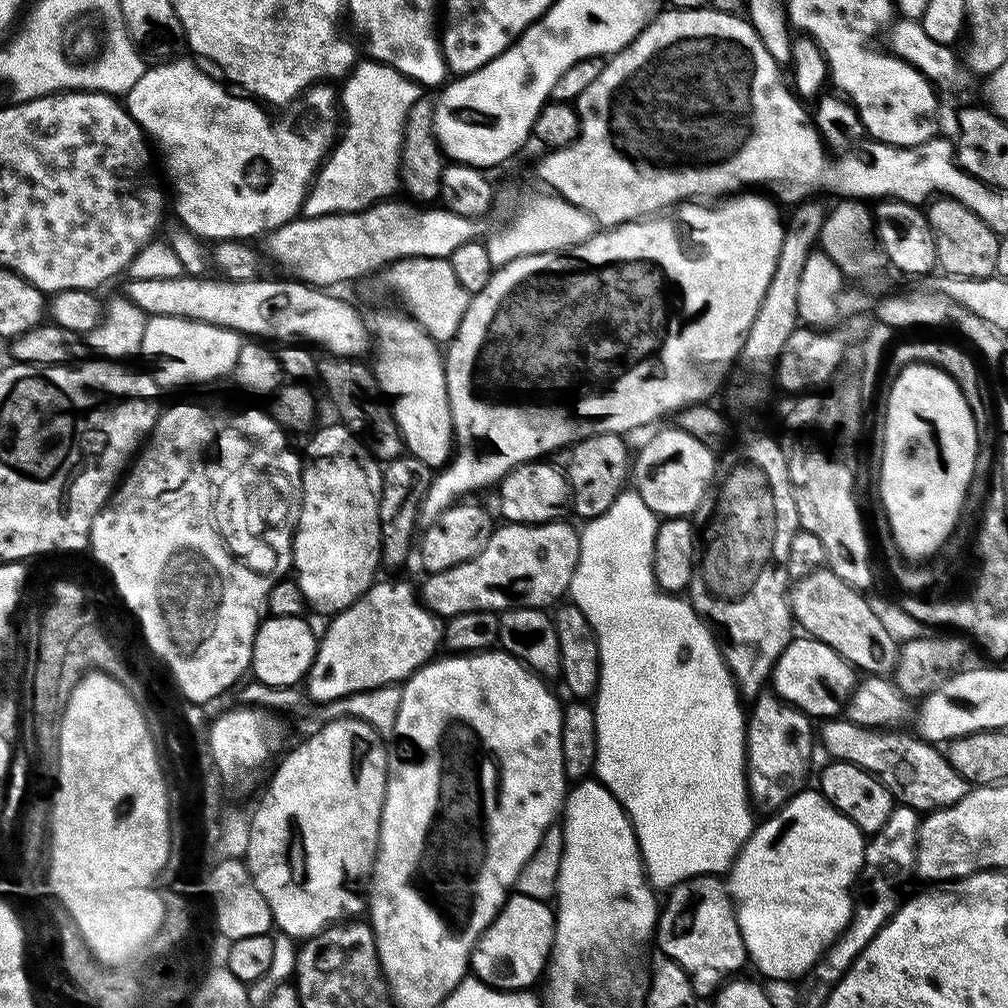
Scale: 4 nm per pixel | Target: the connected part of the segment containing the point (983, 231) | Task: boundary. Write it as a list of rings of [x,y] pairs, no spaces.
[[[937,197],[926,210],[928,225],[935,242],[936,261],[939,269],[949,276],[968,279],[989,279],[995,273],[999,235],[968,207],[962,206],[956,199]]]

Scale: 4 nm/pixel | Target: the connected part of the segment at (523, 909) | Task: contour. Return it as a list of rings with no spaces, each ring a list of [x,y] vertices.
[[[512,894],[508,896],[508,898],[501,905],[499,912],[497,912],[492,921],[490,921],[489,924],[485,926],[483,932],[477,935],[473,943],[472,954],[470,957],[470,968],[474,973],[475,979],[483,980],[484,983],[491,984],[494,988],[502,988],[505,990],[528,990],[533,987],[531,984],[534,983],[535,980],[539,978],[539,976],[541,979],[541,977],[545,975],[548,966],[548,958],[552,954],[552,944],[544,944],[544,942],[542,942],[542,940],[544,940],[544,938],[542,938],[542,936],[544,936],[544,920],[542,920],[542,918],[538,918],[538,914],[536,914],[536,912],[530,908],[532,904],[537,903],[538,902],[532,902],[532,898],[523,894]]]

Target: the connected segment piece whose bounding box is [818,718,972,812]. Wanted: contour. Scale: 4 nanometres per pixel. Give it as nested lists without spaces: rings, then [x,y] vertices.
[[[829,718],[819,723],[818,740],[819,743],[821,740],[823,748],[830,754],[831,759],[850,761],[851,764],[877,775],[899,805],[908,806],[914,811],[931,812],[947,808],[955,805],[969,793],[972,786],[949,766],[947,757],[941,751],[939,754],[933,743],[923,741],[915,735],[912,737],[894,731],[898,730],[879,730],[854,724],[845,718]]]

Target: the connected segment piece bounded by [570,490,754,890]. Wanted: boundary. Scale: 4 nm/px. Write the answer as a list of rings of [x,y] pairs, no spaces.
[[[621,490],[612,503],[603,509],[580,532],[580,557],[572,575],[570,600],[582,610],[582,614],[592,616],[590,626],[596,632],[596,645],[600,651],[600,681],[594,693],[594,729],[596,732],[596,752],[594,757],[595,775],[613,797],[624,808],[640,847],[640,859],[644,861],[645,873],[653,889],[670,890],[675,884],[695,876],[724,874],[731,869],[739,856],[744,843],[752,835],[754,827],[753,809],[748,798],[748,781],[746,779],[746,757],[744,754],[744,733],[746,731],[746,712],[740,709],[742,699],[736,689],[732,673],[724,664],[720,645],[713,629],[710,630],[700,621],[700,616],[679,595],[664,591],[656,583],[652,569],[652,555],[658,527],[657,513],[646,506],[646,502],[635,490]]]

